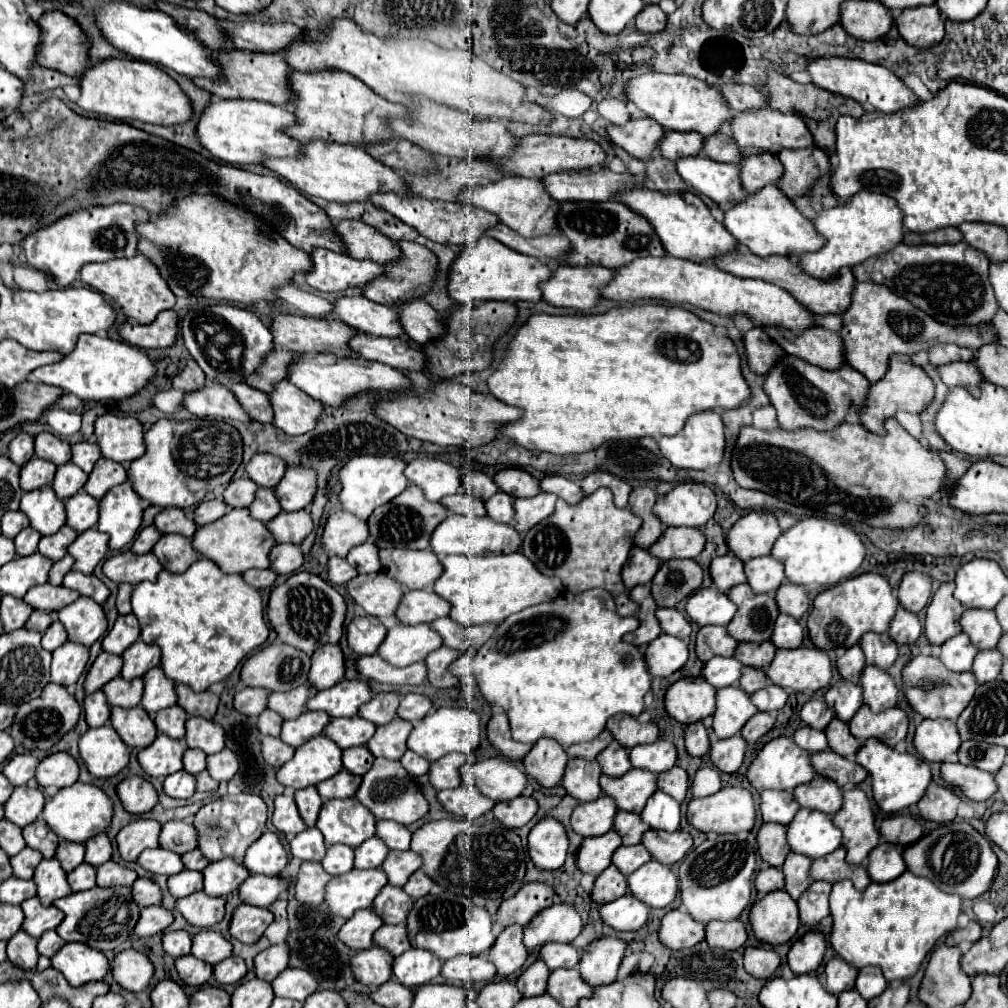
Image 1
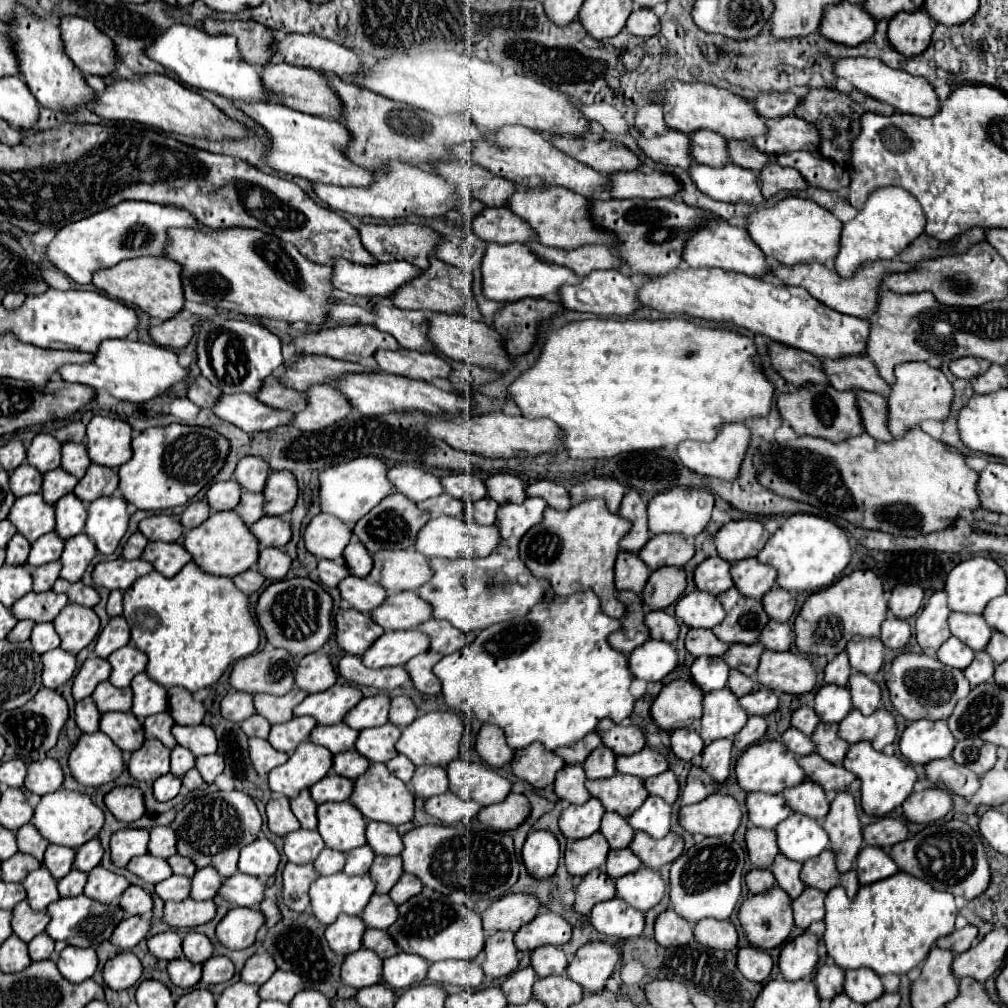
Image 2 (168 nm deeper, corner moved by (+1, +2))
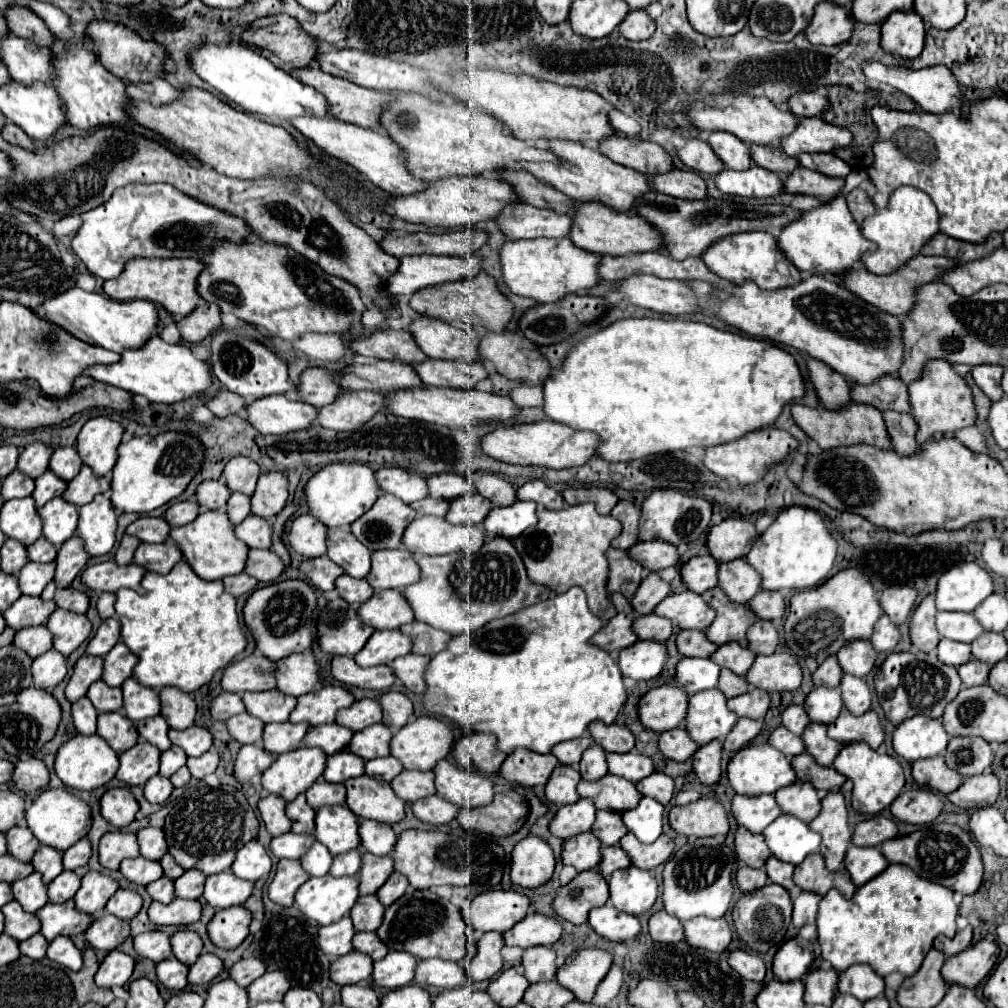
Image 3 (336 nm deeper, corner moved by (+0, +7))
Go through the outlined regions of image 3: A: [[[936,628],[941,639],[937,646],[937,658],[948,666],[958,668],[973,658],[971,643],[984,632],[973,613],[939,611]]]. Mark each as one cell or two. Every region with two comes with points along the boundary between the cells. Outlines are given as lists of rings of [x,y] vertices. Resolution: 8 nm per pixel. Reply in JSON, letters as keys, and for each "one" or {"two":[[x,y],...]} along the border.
{"A":{"two":[[941,637],[964,641],[970,644]]}}

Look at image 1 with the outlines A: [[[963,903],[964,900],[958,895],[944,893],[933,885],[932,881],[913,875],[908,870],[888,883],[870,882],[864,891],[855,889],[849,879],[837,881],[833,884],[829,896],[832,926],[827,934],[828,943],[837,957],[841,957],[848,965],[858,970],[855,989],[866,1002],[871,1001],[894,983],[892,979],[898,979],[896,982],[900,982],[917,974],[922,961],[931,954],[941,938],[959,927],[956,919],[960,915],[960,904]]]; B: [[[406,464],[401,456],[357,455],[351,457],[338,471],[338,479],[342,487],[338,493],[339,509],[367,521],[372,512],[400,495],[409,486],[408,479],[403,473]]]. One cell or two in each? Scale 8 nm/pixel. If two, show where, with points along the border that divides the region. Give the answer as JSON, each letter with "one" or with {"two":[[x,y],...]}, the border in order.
{"A":{"two":[[858,970],[864,966],[877,966],[881,970],[883,977],[890,984]]},"B":"one"}

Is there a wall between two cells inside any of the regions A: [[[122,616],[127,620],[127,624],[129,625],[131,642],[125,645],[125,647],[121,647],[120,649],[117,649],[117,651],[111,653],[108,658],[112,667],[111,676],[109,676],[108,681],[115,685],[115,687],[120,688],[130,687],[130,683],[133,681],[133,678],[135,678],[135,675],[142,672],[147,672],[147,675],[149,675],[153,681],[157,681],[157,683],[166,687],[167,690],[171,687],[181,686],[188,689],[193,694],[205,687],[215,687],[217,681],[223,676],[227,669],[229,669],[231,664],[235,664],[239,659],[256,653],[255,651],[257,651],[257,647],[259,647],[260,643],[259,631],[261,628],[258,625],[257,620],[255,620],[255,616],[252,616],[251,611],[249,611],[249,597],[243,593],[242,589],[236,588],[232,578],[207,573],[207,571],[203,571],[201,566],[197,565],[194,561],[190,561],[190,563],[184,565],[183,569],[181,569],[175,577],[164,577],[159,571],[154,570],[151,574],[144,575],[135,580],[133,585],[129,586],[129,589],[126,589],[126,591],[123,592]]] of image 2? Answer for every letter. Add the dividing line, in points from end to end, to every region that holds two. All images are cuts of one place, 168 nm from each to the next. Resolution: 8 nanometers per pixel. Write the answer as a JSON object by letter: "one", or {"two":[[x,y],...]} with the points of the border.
{"A":{"two":[[129,642],[145,653],[147,658],[146,671]]}}

